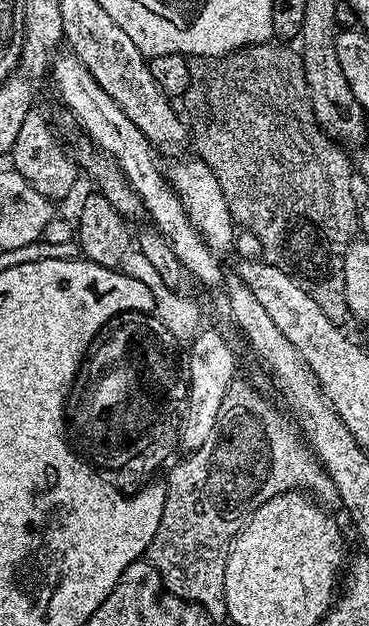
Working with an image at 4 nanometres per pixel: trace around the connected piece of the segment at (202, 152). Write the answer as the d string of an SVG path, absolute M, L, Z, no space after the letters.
M263 43L253 47L237 49L234 53L217 57L191 56L188 61L190 65L190 82L185 93L180 97L180 102L186 108L184 121L189 128L189 136L192 138L192 147L194 145L195 149L193 152L215 173L216 179L219 180L220 190L223 192L224 199L227 200L228 211L234 209L234 212L231 213L234 221L243 230L256 235L263 245L262 257L280 271L287 273L304 291L308 291L308 295L312 295L316 307L320 307L320 311L324 311L324 315L328 315L328 319L332 319L335 325L340 327L344 325L343 322L346 317L348 318L346 296L344 295L344 255L348 251L351 241L347 239L346 235L334 235L334 219L318 219L318 217L308 217L308 215L302 217L302 213L306 213L310 201L318 209L322 209L322 205L326 205L326 201L330 201L330 197L322 197L322 193L314 193L314 189L346 189L346 180L352 176L350 161L334 146L337 144L327 137L316 123L314 112L310 106L310 96L308 95L301 56L295 50L293 53L292 50L285 49L287 47L285 44L274 44Z

